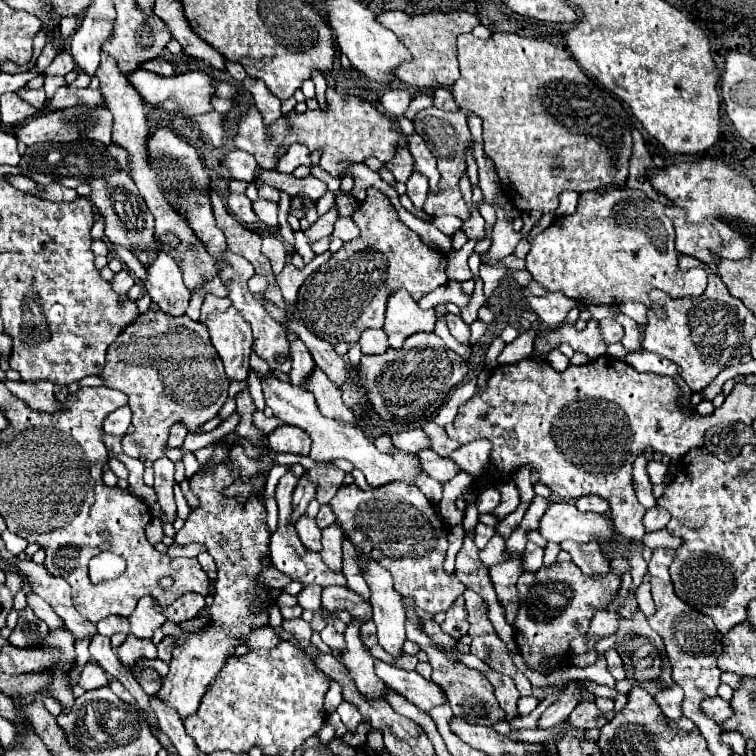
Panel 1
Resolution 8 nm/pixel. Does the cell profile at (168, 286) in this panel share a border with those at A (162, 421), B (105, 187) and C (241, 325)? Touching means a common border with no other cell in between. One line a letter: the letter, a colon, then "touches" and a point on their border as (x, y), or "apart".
A: touches (171, 314)
B: touches (152, 261)
C: apart

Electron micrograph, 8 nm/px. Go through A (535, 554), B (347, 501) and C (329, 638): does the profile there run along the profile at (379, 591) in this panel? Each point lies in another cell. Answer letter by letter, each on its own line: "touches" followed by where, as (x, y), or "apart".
A: apart
B: touches (387, 571)
C: apart

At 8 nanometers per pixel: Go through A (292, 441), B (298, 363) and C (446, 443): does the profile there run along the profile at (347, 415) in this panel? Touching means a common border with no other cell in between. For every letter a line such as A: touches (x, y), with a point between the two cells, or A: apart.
A: apart
B: touches (308, 377)
C: apart

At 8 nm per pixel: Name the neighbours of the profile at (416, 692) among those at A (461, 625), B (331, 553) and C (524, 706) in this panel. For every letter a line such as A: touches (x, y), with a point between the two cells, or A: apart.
A: apart
B: apart
C: apart

